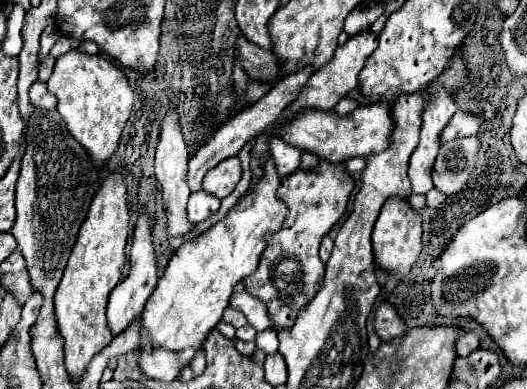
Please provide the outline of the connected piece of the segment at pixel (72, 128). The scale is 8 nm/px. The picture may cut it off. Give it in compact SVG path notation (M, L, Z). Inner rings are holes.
M70 50L56 58L54 72L48 80L48 90L58 98L58 112L68 132L84 146L94 162L94 168L104 166L118 148L120 134L132 112L134 92L120 68L116 68L104 56L88 56L78 50Z

